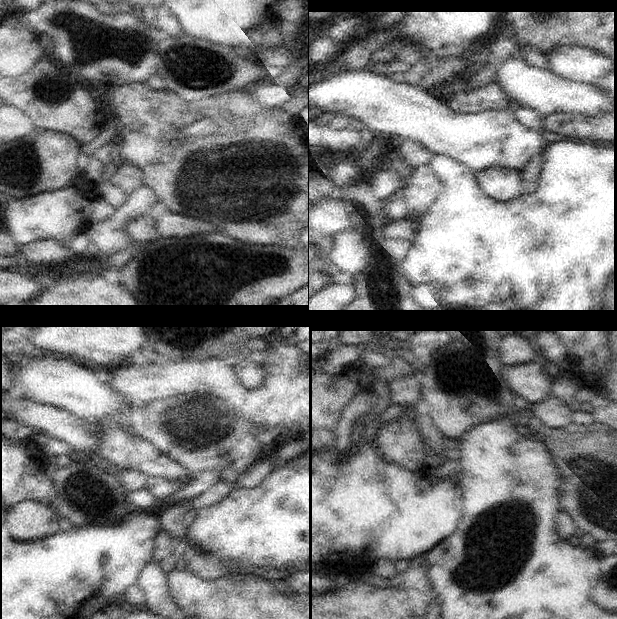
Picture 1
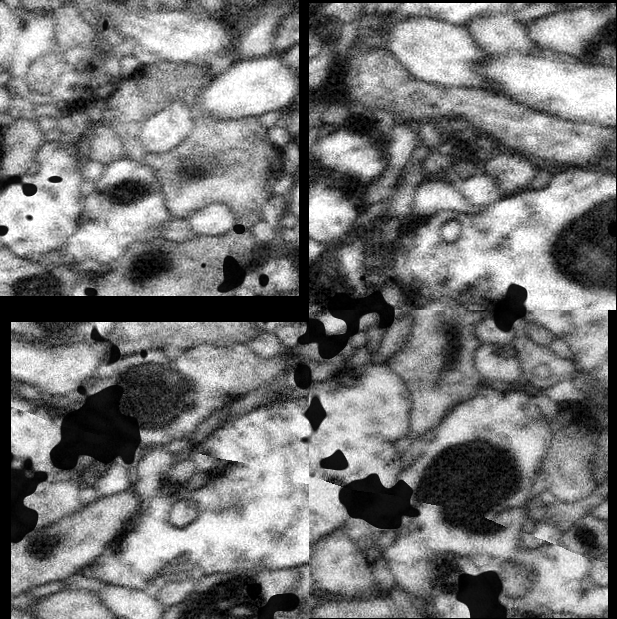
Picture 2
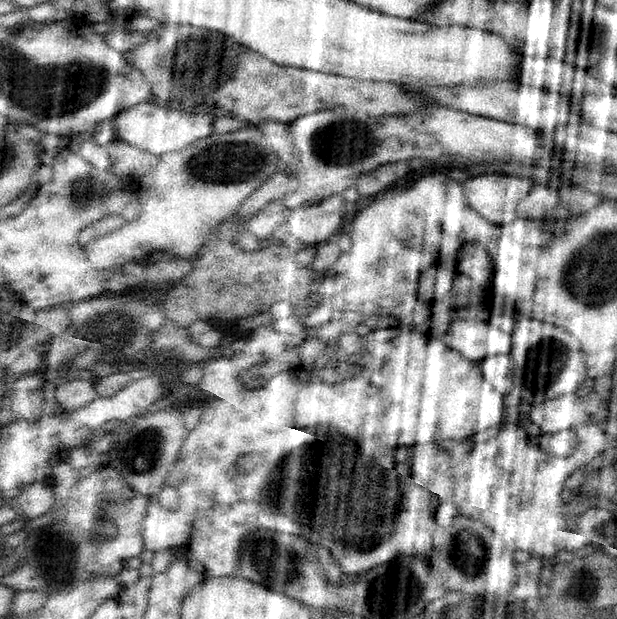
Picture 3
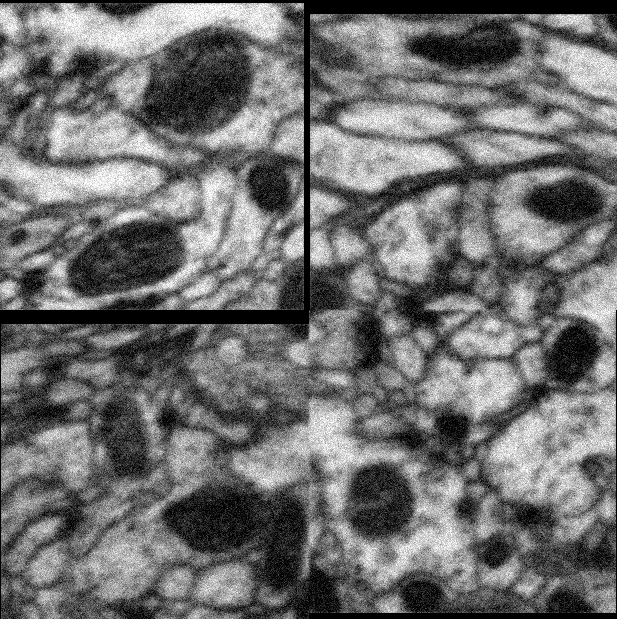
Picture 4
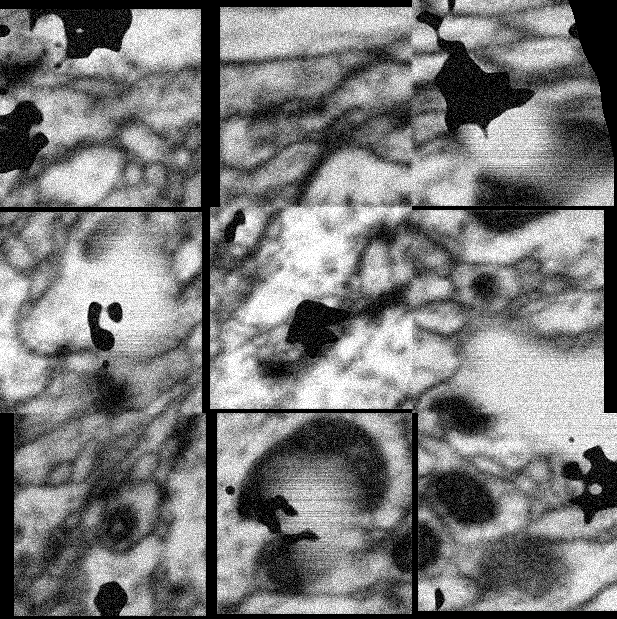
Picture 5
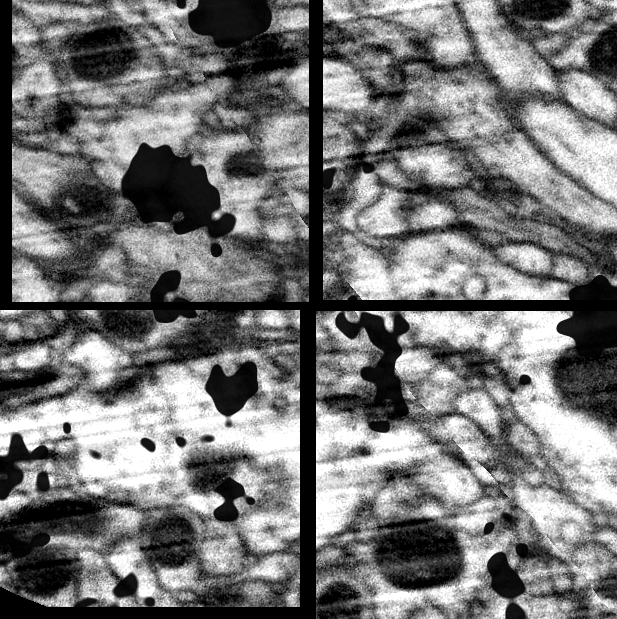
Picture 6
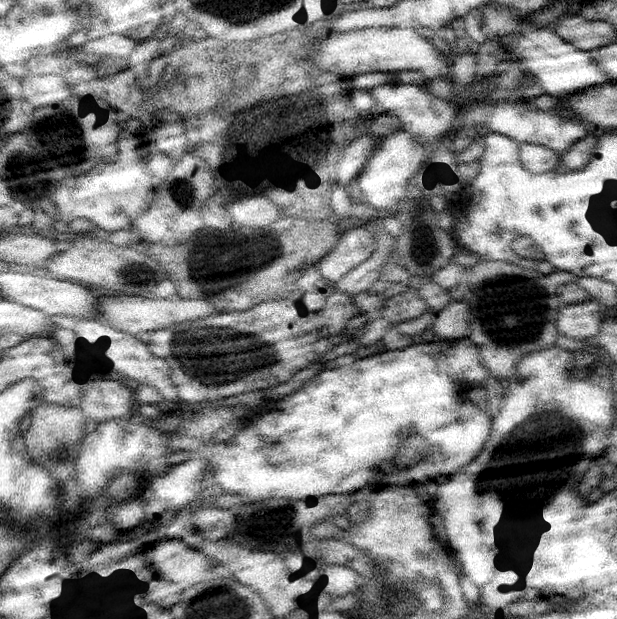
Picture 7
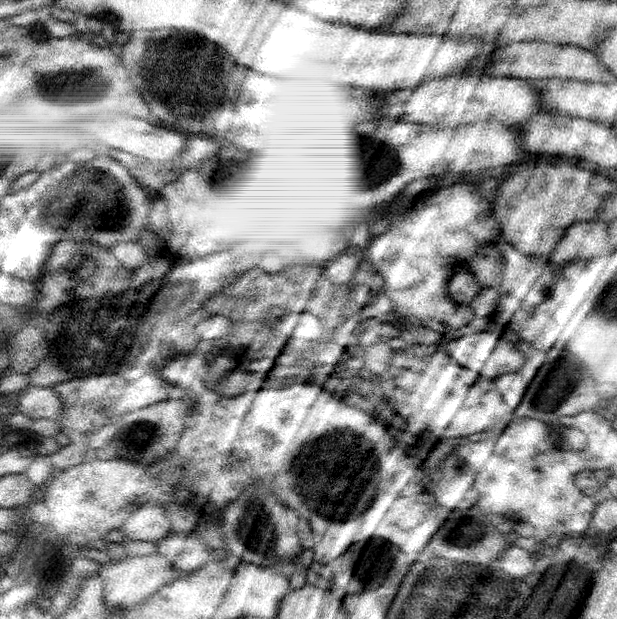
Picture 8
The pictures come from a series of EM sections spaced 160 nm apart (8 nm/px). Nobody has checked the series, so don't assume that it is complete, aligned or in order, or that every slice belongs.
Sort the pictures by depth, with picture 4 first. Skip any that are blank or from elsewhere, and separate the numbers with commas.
4, 8, 3, 5, 6, 2, 7, 1

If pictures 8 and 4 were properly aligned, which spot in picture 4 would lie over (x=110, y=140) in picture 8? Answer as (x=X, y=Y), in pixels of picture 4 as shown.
(x=131, y=194)

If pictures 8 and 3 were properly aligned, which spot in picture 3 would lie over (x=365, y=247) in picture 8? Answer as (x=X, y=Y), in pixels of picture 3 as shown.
(x=351, y=231)

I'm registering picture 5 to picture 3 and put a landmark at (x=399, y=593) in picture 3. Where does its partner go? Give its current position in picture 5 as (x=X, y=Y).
(x=422, y=542)

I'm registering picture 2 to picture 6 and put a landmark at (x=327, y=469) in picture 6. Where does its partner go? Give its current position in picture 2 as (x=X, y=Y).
(x=348, y=437)

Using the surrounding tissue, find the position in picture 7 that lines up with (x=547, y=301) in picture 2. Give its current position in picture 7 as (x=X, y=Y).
(x=607, y=264)

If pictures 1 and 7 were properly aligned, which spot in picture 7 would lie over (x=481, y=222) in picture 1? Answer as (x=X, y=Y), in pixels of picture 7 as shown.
(x=531, y=196)

